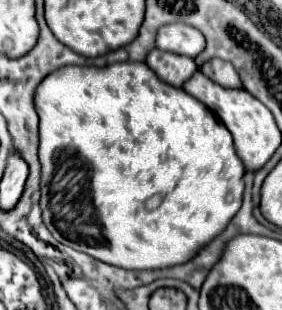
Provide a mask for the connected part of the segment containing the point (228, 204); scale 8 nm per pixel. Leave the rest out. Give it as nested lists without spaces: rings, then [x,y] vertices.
[[[116,62],[104,68],[62,66],[50,72],[50,76],[46,76],[40,82],[40,86],[36,88],[34,104],[36,104],[38,118],[40,118],[38,158],[42,164],[42,176],[40,176],[42,220],[58,242],[74,250],[80,250],[96,260],[102,260],[112,266],[128,268],[128,270],[168,268],[170,264],[184,264],[184,260],[192,258],[204,244],[216,238],[226,228],[226,224],[232,220],[232,216],[238,212],[242,204],[242,192],[244,192],[244,182],[242,182],[244,166],[240,164],[240,158],[236,156],[236,150],[232,148],[230,132],[200,100],[192,98],[182,88],[174,88],[162,82],[148,68],[146,62]]]

